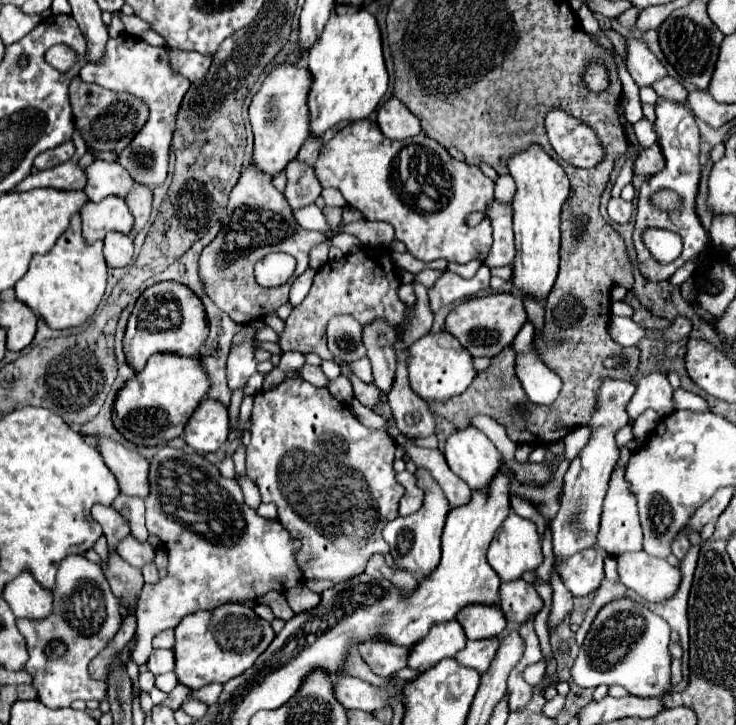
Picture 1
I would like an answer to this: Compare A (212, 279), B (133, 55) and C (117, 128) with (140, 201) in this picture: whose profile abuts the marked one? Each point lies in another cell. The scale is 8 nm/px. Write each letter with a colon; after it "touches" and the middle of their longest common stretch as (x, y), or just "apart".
A: apart
B: touches (144, 184)
C: apart

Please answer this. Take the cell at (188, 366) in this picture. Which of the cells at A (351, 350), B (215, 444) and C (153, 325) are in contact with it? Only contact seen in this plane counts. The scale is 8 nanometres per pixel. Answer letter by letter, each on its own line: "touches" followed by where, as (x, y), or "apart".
A: apart
B: touches (191, 415)
C: touches (166, 352)

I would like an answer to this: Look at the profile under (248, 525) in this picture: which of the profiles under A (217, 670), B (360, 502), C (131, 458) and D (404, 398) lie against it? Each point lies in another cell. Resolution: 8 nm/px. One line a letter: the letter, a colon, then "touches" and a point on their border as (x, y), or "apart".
A: touches (207, 610)
B: touches (294, 540)
C: touches (148, 480)
D: apart

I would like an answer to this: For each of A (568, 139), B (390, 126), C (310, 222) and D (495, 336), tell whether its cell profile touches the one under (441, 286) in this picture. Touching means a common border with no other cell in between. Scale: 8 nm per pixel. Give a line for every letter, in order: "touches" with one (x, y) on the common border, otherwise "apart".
A: apart
B: apart
C: apart
D: touches (462, 300)

